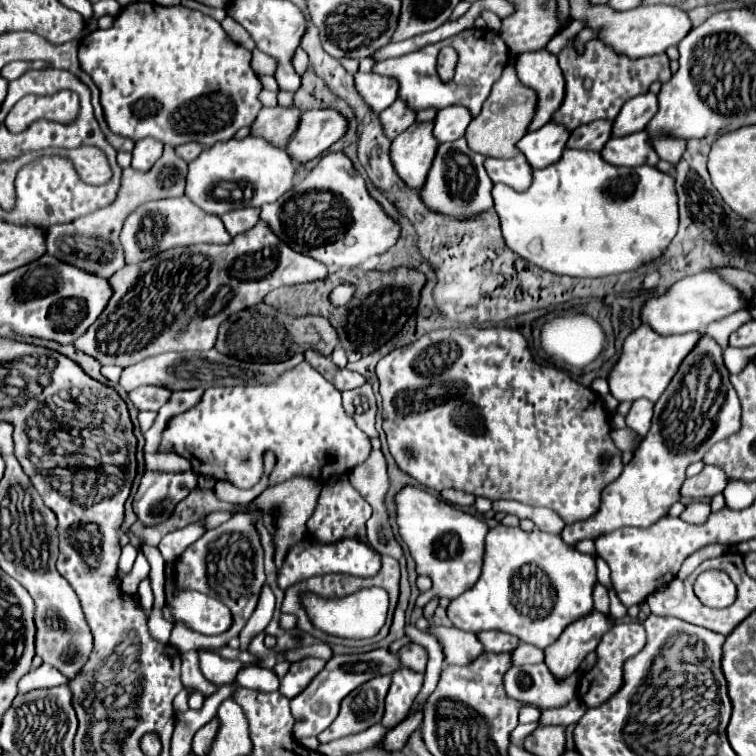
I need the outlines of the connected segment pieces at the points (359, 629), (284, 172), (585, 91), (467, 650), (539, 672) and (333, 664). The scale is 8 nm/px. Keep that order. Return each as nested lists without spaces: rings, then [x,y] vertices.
[[[370,588],[370,590],[358,590],[346,598],[338,600],[324,600],[312,594],[306,594],[306,610],[314,622],[316,628],[342,638],[370,638],[374,636],[386,620],[388,612],[388,592],[382,588]]]
[[[254,136],[242,140],[220,142],[204,150],[196,160],[188,164],[186,196],[200,206],[204,212],[222,216],[230,210],[244,206],[262,206],[278,200],[286,190],[292,188],[296,178],[296,164],[288,154],[270,142]]]
[[[590,40],[584,54],[576,54],[576,50],[568,46],[562,50],[558,60],[566,78],[566,94],[564,102],[552,116],[552,122],[564,124],[570,132],[594,120],[614,120],[626,100],[648,92],[652,82],[666,82],[672,76],[665,53],[632,60],[628,56],[614,54],[598,40]]]
[[[422,616],[416,622],[416,628],[428,634],[434,634],[442,642],[442,652],[444,652],[444,662],[446,664],[458,664],[464,666],[472,662],[484,646],[480,644],[478,636],[472,632],[464,632],[454,626],[430,626],[430,622]]]
[[[546,664],[512,666],[504,676],[506,694],[514,700],[534,704],[542,710],[562,708],[578,692],[578,674],[568,676],[564,682],[556,682]]]
[[[384,648],[370,650],[364,654],[340,654],[332,656],[324,670],[314,676],[314,680],[306,686],[304,692],[300,692],[296,698],[292,698],[292,716],[296,718],[294,724],[294,736],[318,736],[322,730],[326,730],[334,718],[338,716],[340,702],[346,694],[350,694],[356,686],[364,684],[370,678],[392,674],[396,668],[400,668],[400,660],[390,654]]]

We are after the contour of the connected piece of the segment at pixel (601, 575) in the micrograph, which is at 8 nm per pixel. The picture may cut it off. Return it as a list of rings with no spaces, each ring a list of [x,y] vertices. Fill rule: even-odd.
[[[600,556],[596,558],[596,568],[598,568],[598,582],[604,584],[606,588],[610,588],[610,568]]]

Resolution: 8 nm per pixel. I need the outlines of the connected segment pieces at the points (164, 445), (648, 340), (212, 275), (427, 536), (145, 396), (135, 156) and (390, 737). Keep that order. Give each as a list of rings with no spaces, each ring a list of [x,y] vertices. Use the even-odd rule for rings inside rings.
[[[308,362],[286,370],[270,384],[212,386],[190,410],[168,420],[158,452],[172,452],[190,460],[192,470],[204,476],[250,488],[262,474],[262,454],[272,450],[276,466],[268,486],[288,478],[312,478],[320,484],[332,476],[350,474],[370,454],[370,438],[346,416],[336,390]]]
[[[642,324],[636,330],[632,330],[622,346],[622,354],[618,362],[612,366],[608,374],[608,386],[610,394],[618,402],[634,402],[638,398],[648,398],[650,402],[656,402],[666,386],[670,384],[672,376],[676,374],[680,362],[684,356],[694,348],[698,342],[700,332],[688,332],[688,334],[676,334],[676,336],[660,336],[650,326]]]
[[[258,222],[252,230],[242,232],[232,238],[230,244],[196,244],[186,248],[166,250],[140,266],[124,266],[110,278],[114,290],[108,306],[98,316],[98,320],[82,334],[74,346],[88,356],[96,358],[100,364],[130,366],[144,358],[164,354],[164,352],[186,352],[186,350],[210,350],[216,342],[218,326],[234,312],[250,308],[270,292],[280,286],[296,286],[304,282],[328,278],[328,268],[314,258],[294,252],[286,246],[266,222]]]
[[[406,484],[396,494],[394,502],[396,502],[398,532],[416,562],[416,572],[430,576],[434,584],[432,590],[422,592],[416,598],[416,606],[422,608],[434,596],[456,598],[464,590],[468,590],[480,576],[484,556],[484,536],[490,530],[486,522],[412,484]]]
[[[140,386],[132,390],[128,396],[138,410],[158,410],[170,398],[170,390],[158,386]]]
[[[154,138],[138,140],[132,150],[132,168],[136,170],[150,170],[154,162],[160,158],[164,146]]]
[[[420,708],[414,716],[410,716],[410,718],[404,720],[404,722],[400,722],[396,728],[392,728],[392,730],[386,734],[386,738],[384,738],[384,748],[386,748],[386,750],[400,750],[400,748],[406,744],[408,736],[410,736],[420,724],[422,724],[422,708]]]

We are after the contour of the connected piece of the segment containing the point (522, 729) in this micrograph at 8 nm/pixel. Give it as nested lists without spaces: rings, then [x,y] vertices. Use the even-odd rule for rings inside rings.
[[[540,719],[529,724],[518,724],[518,726],[512,730],[512,734],[510,734],[510,738],[514,740],[514,744],[516,744],[516,746],[520,746],[520,744],[524,742],[524,738],[526,738],[534,728],[537,728],[539,721]]]

